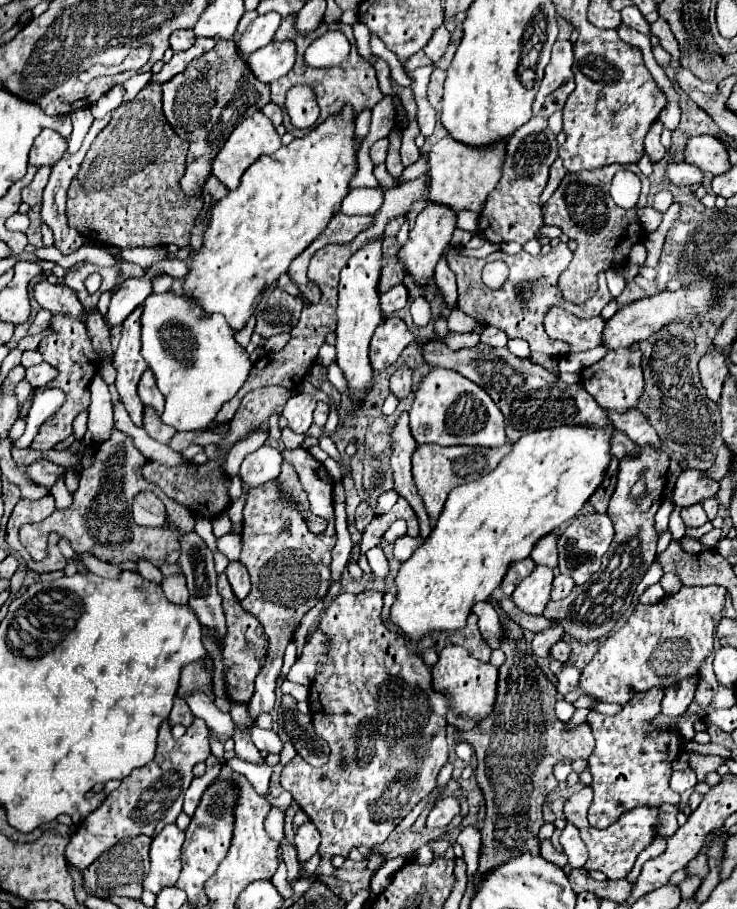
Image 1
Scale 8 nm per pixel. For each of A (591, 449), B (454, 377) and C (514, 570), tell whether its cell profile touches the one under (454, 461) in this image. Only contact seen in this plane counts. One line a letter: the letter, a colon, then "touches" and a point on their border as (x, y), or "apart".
A: touches (468, 482)
B: touches (462, 444)
C: apart

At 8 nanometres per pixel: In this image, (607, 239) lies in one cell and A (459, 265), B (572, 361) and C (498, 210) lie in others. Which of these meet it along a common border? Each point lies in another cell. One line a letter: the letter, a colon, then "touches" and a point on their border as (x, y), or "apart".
A: touches (562, 294)
B: apart
C: touches (542, 215)

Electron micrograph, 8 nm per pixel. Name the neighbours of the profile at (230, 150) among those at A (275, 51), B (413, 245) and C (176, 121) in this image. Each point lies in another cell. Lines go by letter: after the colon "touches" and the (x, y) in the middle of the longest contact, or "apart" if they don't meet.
A: apart
B: apart
C: touches (228, 137)

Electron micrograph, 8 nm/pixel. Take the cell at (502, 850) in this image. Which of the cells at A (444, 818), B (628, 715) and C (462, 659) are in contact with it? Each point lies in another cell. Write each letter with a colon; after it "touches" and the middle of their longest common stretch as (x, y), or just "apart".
A: apart
B: touches (593, 736)
C: touches (493, 707)

